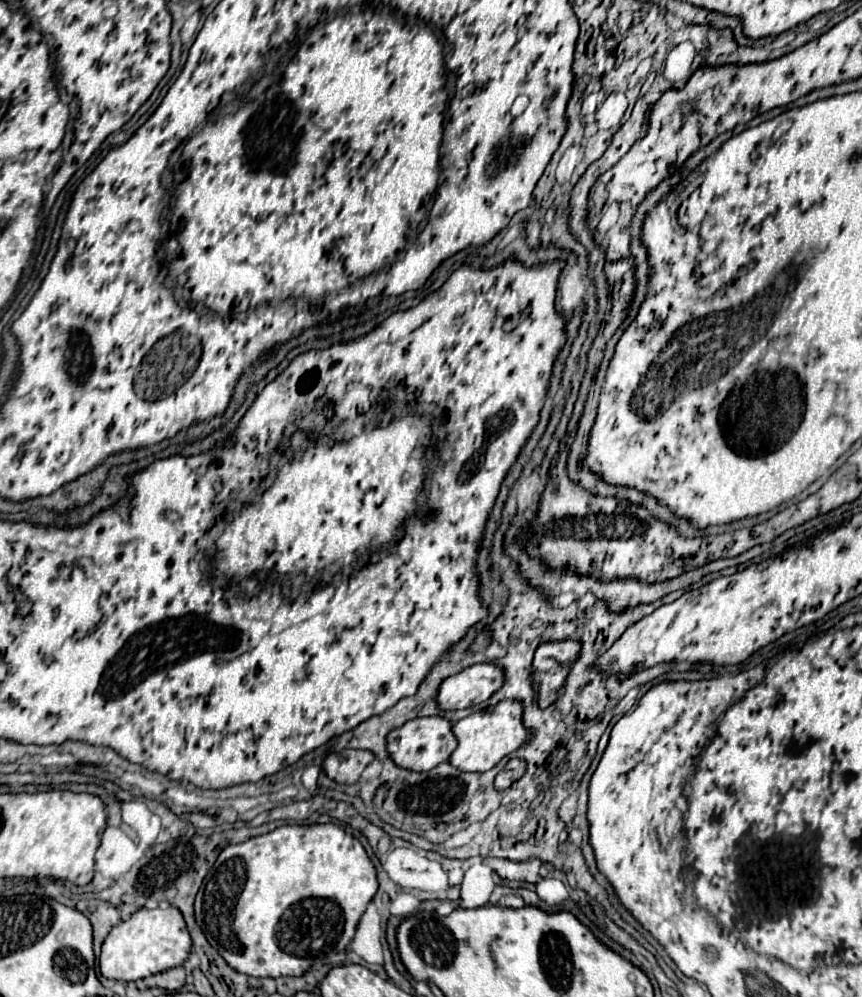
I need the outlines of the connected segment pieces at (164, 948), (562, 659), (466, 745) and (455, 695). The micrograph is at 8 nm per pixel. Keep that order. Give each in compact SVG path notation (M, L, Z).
M165 905L151 911L139 909L137 913L131 915L131 919L111 929L101 949L99 969L101 969L101 975L107 979L137 981L137 979L183 965L189 953L191 953L191 935L177 907Z
M563 641L563 643L541 643L535 651L535 659L531 665L531 677L535 691L539 693L537 705L547 709L555 699L555 691L565 683L567 671L579 653L579 641Z
M503 701L491 709L477 711L477 713L471 713L471 715L459 719L451 727L457 737L457 749L451 753L449 763L453 767L457 767L459 771L469 771L469 773L489 771L503 759L503 755L509 755L511 751L515 751L519 745L523 745L527 741L527 729L523 727L521 715L523 715L521 703Z
M495 663L471 665L447 677L437 691L437 705L443 711L465 709L489 699L503 685L503 669Z

